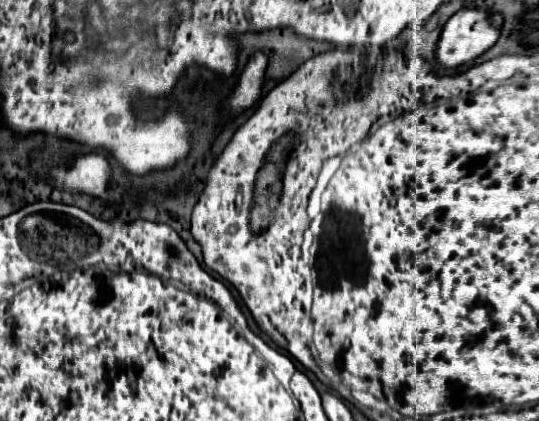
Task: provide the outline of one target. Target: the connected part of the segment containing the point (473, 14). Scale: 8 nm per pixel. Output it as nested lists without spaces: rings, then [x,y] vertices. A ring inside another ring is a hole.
[[[460,10],[446,22],[436,42],[436,62],[442,68],[458,68],[484,54],[498,36],[500,30],[488,22],[488,12]]]

